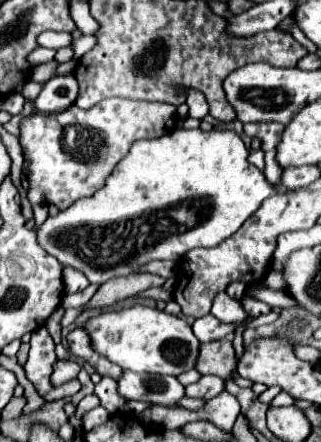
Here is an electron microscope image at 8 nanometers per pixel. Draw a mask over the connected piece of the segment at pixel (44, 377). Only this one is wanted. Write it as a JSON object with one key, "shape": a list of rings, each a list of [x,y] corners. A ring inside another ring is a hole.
{"shape":[[[40,326],[36,332],[32,332],[30,338],[30,354],[28,354],[28,362],[24,366],[28,380],[36,386],[38,394],[46,400],[46,402],[54,402],[66,396],[72,396],[80,390],[80,382],[72,380],[66,382],[58,388],[54,388],[50,384],[50,374],[52,374],[52,364],[56,362],[56,352],[54,352],[54,340],[50,338],[46,326]]]}

